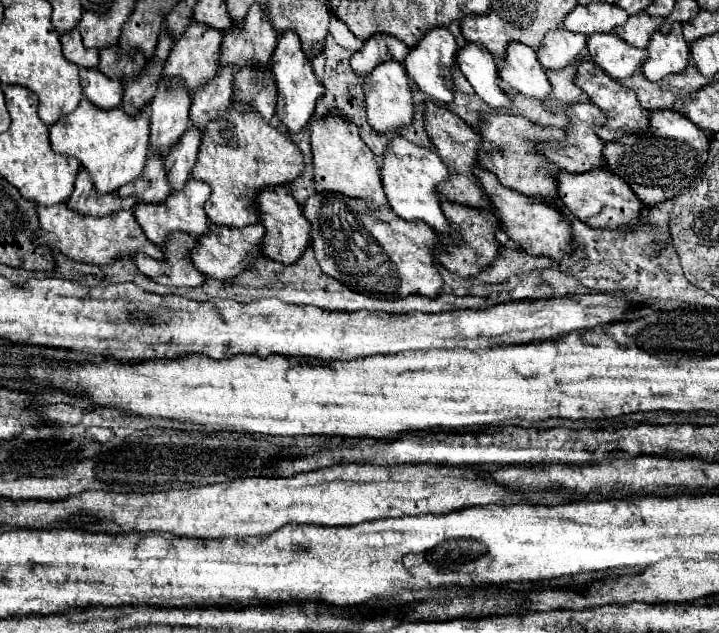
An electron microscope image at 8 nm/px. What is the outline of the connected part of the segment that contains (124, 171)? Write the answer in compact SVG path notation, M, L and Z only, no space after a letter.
M84 98L74 112L50 126L50 144L56 152L74 156L90 172L100 194L110 194L140 176L148 158L148 120L146 110L140 110L136 116L128 116L122 106L114 110L98 110L98 106Z

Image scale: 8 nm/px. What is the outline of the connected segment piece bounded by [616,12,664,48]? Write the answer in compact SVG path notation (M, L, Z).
M646 12L634 14L626 20L626 26L620 26L616 32L622 40L626 40L630 46L636 48L646 48L650 34L656 32L662 24L662 16L648 16Z

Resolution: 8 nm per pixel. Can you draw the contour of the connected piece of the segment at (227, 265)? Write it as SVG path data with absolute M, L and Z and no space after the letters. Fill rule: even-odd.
M212 224L208 234L196 240L196 248L190 252L190 258L194 266L202 272L208 274L216 280L230 280L236 274L244 272L248 268L248 260L254 260L256 256L262 254L262 238L264 238L264 226L244 226L242 230L234 230L228 226L216 226Z

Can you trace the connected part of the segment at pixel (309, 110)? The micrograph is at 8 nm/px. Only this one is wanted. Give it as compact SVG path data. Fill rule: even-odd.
M290 30L280 34L276 50L272 54L270 70L276 78L278 86L278 104L276 104L276 116L278 120L288 128L288 132L300 132L312 118L316 100L324 94L324 84L316 78L312 70L312 60L304 54L300 46L300 38Z

